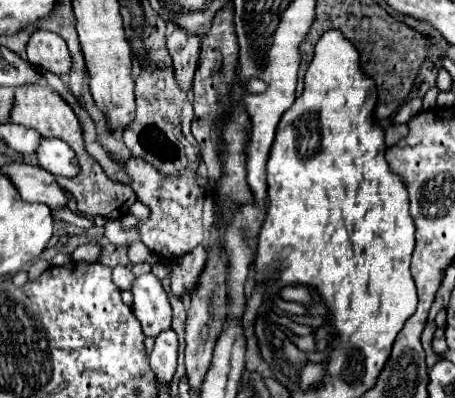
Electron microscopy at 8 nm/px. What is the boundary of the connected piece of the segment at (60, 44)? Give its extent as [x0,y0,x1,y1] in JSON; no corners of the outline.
[26,29,70,75]

